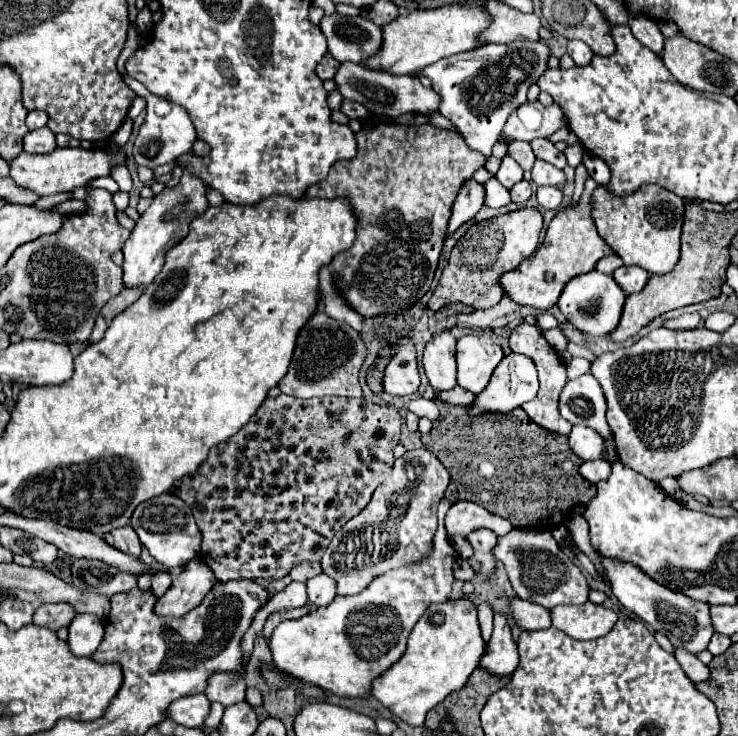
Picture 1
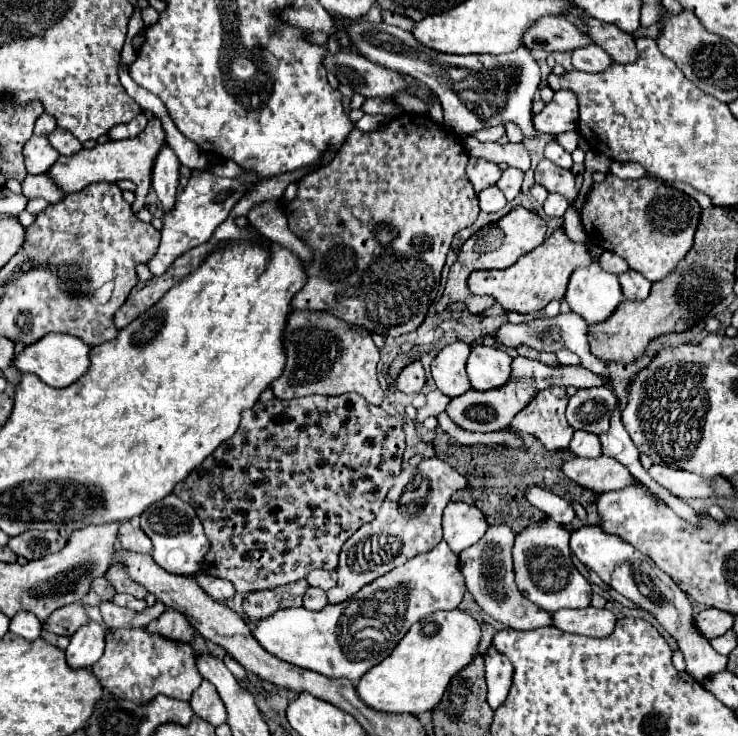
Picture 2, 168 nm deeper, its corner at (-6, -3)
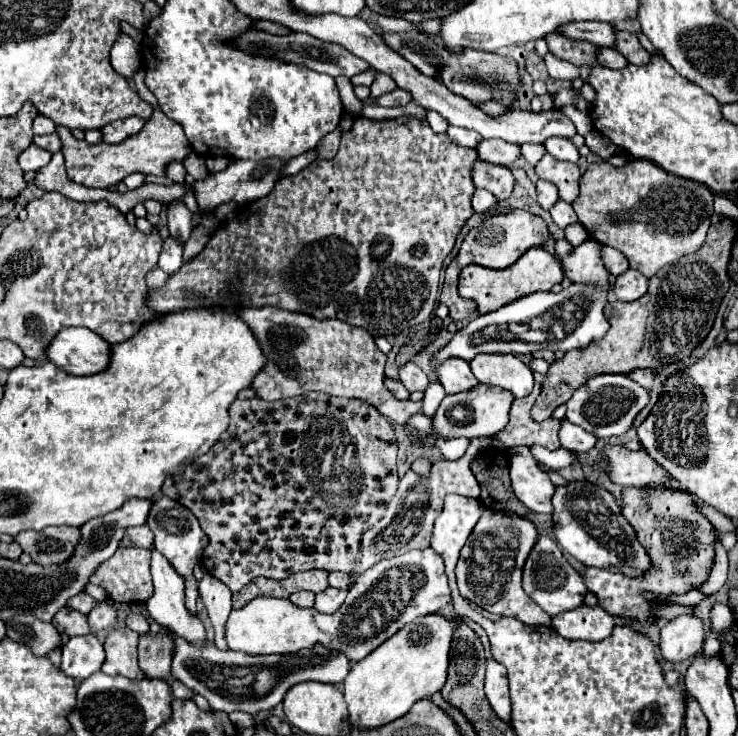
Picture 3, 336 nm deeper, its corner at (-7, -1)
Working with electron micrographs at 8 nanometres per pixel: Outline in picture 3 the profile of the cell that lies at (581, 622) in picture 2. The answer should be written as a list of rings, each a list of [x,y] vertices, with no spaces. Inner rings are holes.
[[[579,606],[571,612],[553,616],[553,628],[569,640],[591,640],[599,642],[613,632],[613,616],[601,606]]]

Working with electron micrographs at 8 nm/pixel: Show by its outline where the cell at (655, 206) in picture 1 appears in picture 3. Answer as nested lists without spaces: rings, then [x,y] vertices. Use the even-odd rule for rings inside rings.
[[[599,160],[581,176],[581,194],[571,206],[591,238],[617,248],[629,258],[633,270],[651,278],[663,266],[703,246],[713,214],[713,192],[697,182],[671,176],[647,160],[631,160],[621,168]]]

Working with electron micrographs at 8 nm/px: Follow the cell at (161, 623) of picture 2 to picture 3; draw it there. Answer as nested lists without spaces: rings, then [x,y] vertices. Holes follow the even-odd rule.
[[[145,632],[139,638],[139,666],[147,678],[169,678],[175,640],[165,632]]]

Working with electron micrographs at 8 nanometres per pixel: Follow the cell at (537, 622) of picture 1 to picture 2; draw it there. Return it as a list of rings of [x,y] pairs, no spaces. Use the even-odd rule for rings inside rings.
[[[498,524],[488,526],[482,540],[472,544],[460,554],[460,568],[466,584],[466,592],[472,600],[494,620],[502,622],[514,630],[536,630],[542,626],[550,626],[552,618],[548,612],[538,608],[534,602],[526,600],[522,592],[518,592],[514,582],[514,564],[512,564],[512,546],[514,546],[514,530],[510,526]]]

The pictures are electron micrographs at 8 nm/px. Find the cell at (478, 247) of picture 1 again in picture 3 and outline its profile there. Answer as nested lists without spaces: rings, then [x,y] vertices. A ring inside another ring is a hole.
[[[511,210],[511,212],[505,212],[505,214],[485,218],[479,226],[471,228],[471,232],[465,236],[465,240],[461,244],[459,254],[447,266],[439,302],[449,308],[449,316],[455,322],[467,320],[477,310],[477,306],[475,306],[475,302],[471,302],[467,298],[461,298],[459,292],[457,292],[457,282],[459,282],[461,270],[469,264],[479,264],[479,266],[485,266],[485,268],[501,268],[503,270],[503,268],[515,264],[531,246],[543,246],[547,236],[549,236],[549,230],[547,230],[545,220],[541,216],[535,216],[535,214],[525,212],[525,210]]]

